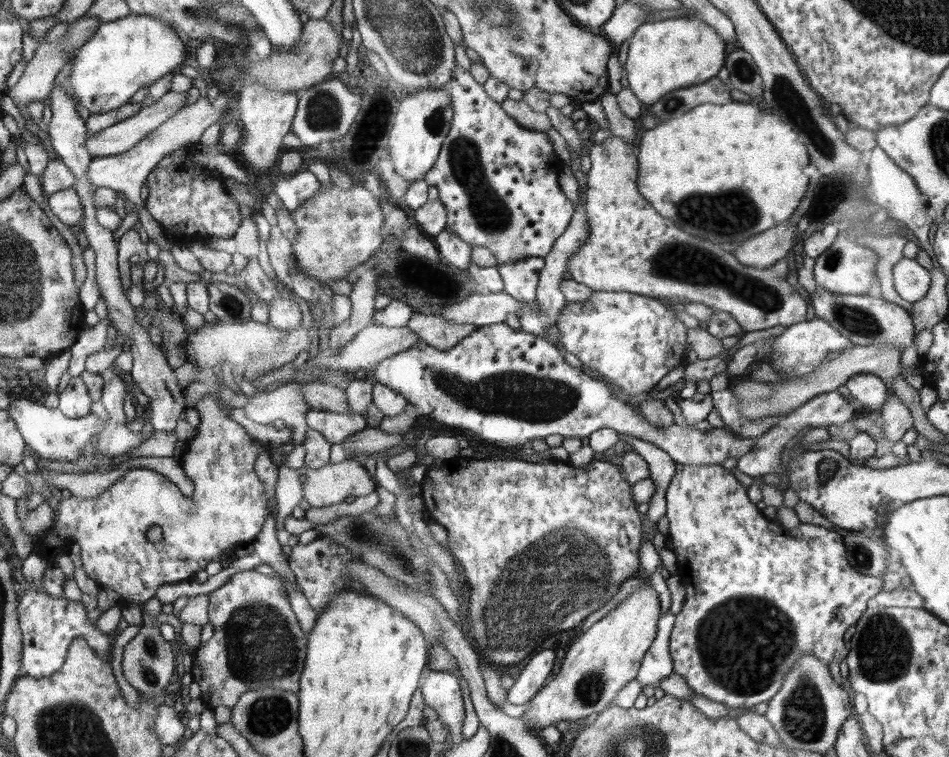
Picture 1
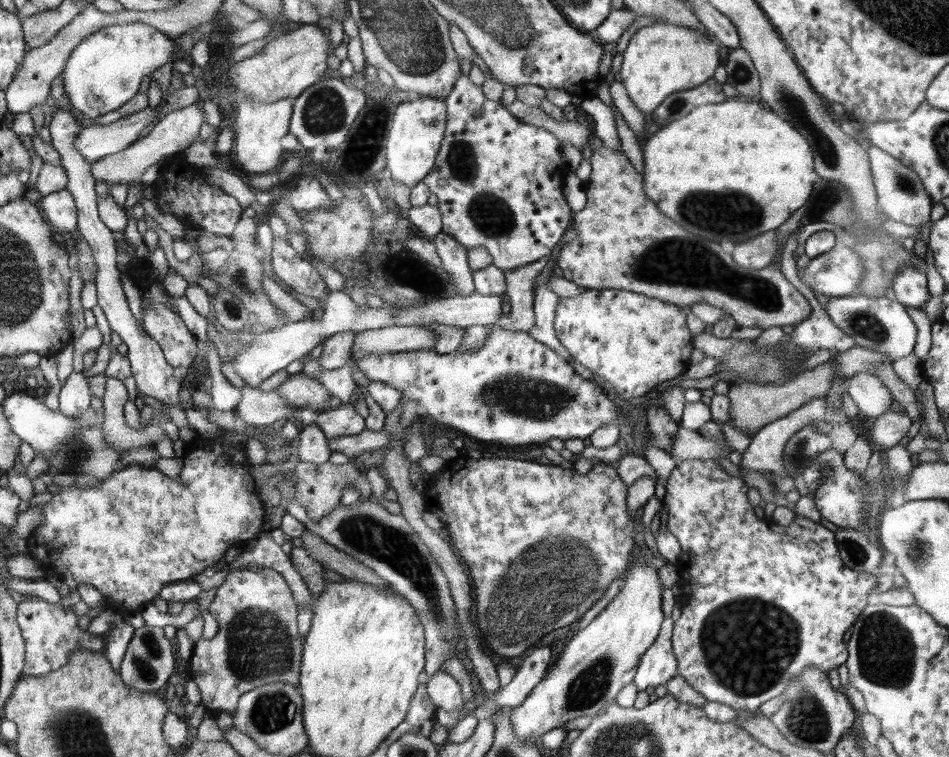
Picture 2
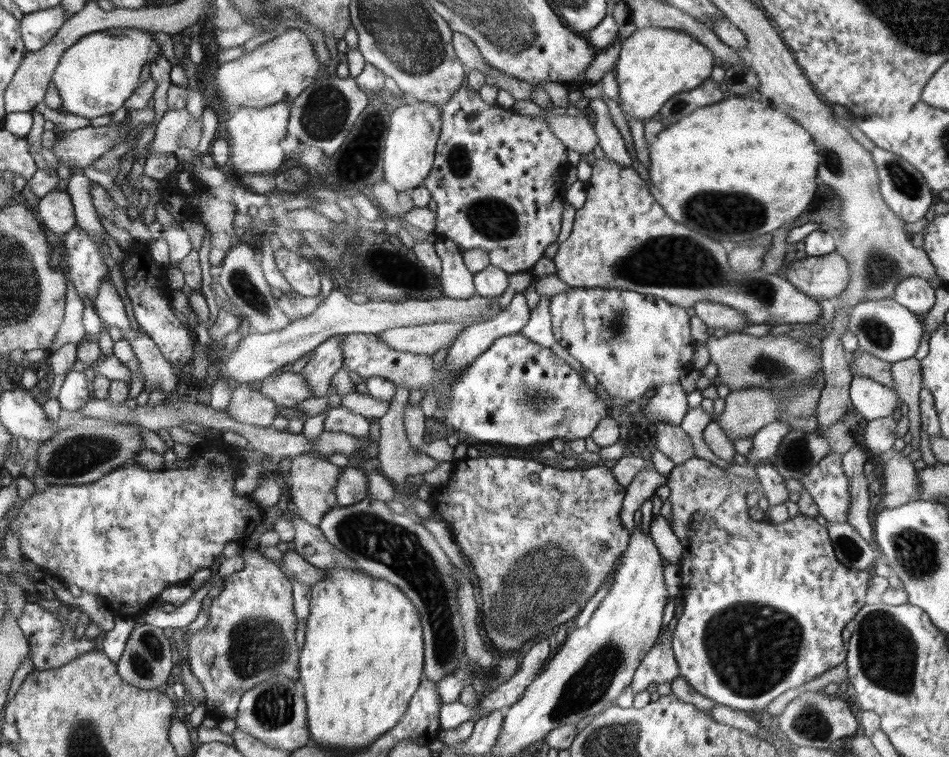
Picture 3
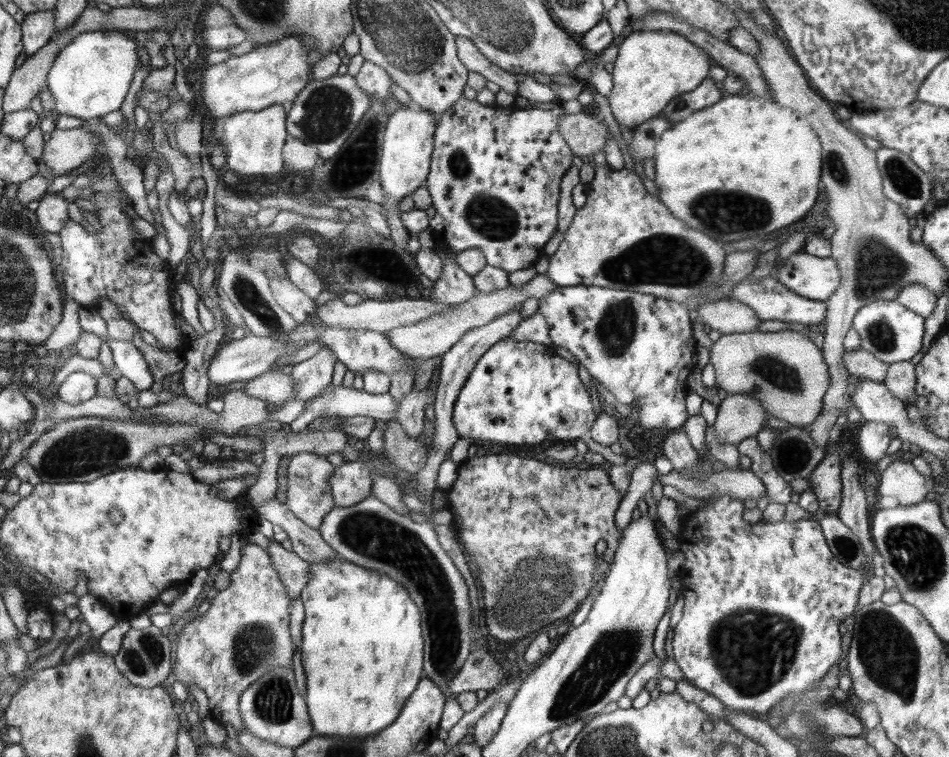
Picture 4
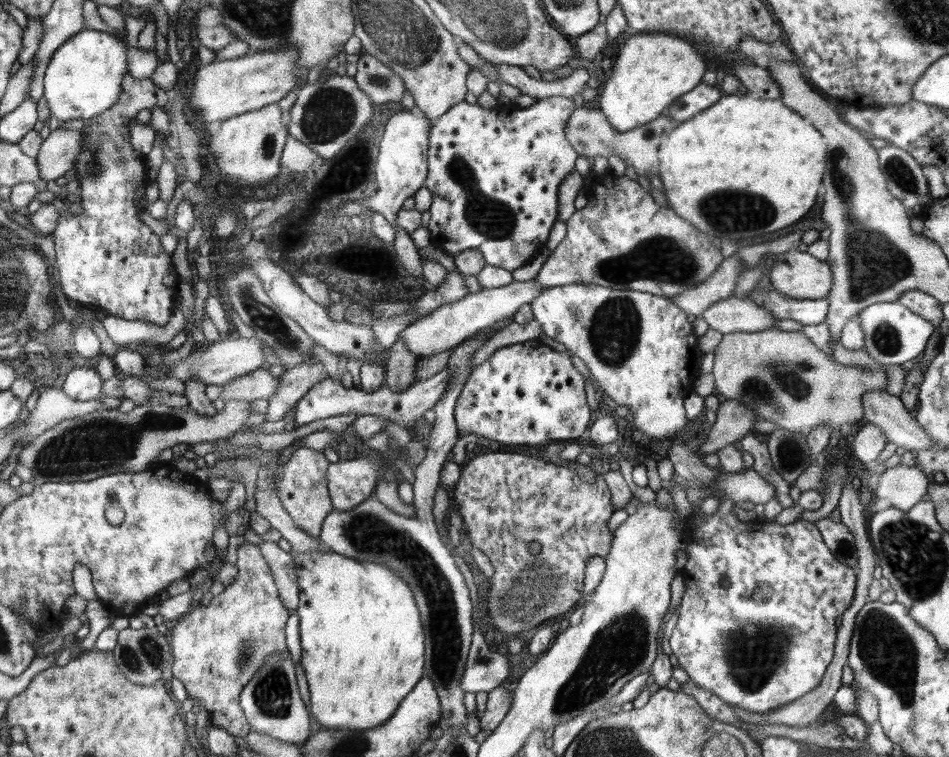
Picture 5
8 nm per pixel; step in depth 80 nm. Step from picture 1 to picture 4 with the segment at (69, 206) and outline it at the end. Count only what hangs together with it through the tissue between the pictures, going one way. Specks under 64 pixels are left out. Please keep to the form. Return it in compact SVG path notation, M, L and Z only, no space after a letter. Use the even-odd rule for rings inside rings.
M46 194L40 201L40 206L34 213L44 232L59 232L71 220L68 217L68 204L66 199L55 194Z

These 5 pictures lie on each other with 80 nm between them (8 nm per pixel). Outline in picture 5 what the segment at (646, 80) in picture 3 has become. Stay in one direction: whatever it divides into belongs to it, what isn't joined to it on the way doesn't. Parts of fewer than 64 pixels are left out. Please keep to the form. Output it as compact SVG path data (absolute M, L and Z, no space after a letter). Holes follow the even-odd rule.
M656 32L637 33L624 42L622 50L616 56L612 74L608 76L602 94L600 94L600 110L606 115L606 120L612 128L618 132L627 132L649 124L655 118L665 115L666 109L674 99L690 92L697 84L700 84L707 69L702 55L690 45L686 38Z

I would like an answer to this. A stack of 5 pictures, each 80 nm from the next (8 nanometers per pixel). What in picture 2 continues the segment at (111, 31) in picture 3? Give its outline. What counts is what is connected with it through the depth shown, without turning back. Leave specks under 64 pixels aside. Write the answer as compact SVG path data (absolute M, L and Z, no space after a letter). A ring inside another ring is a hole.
M131 22L99 28L81 40L63 68L66 103L87 122L118 110L138 93L144 76L176 59L174 52L174 40L149 24Z

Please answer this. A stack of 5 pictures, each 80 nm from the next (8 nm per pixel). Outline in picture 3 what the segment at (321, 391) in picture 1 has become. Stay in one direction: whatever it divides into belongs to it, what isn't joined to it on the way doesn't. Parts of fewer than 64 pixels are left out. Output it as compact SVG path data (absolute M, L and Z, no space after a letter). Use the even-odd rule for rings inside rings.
M282 371L280 375L272 373L262 382L262 387L258 391L271 398L278 406L287 409L313 396L313 390L300 373L292 371Z

